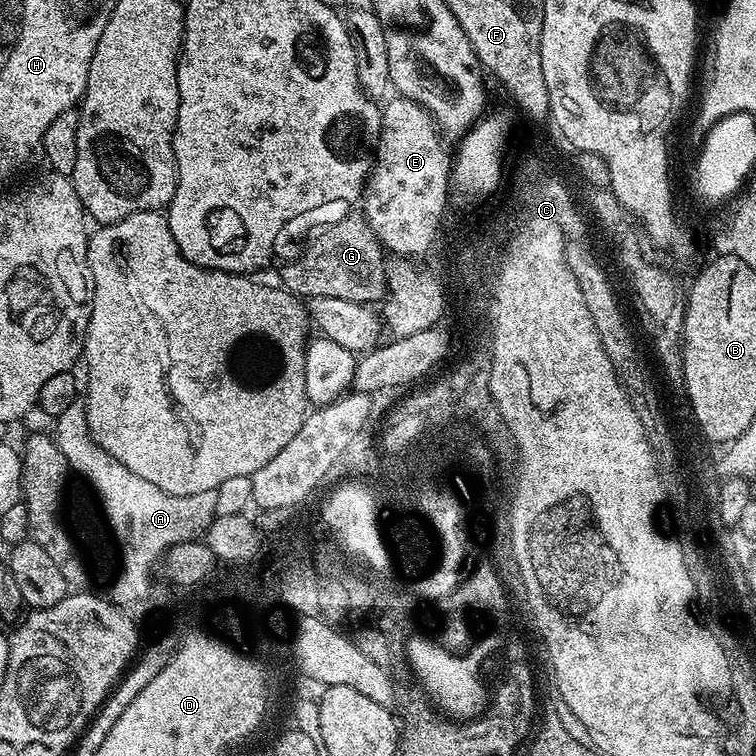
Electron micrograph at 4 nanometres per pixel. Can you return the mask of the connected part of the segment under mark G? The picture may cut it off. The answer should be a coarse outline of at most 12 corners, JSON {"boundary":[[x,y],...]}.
{"boundary":[[363,215],[324,228],[280,272],[285,292],[371,305],[385,249]]}

